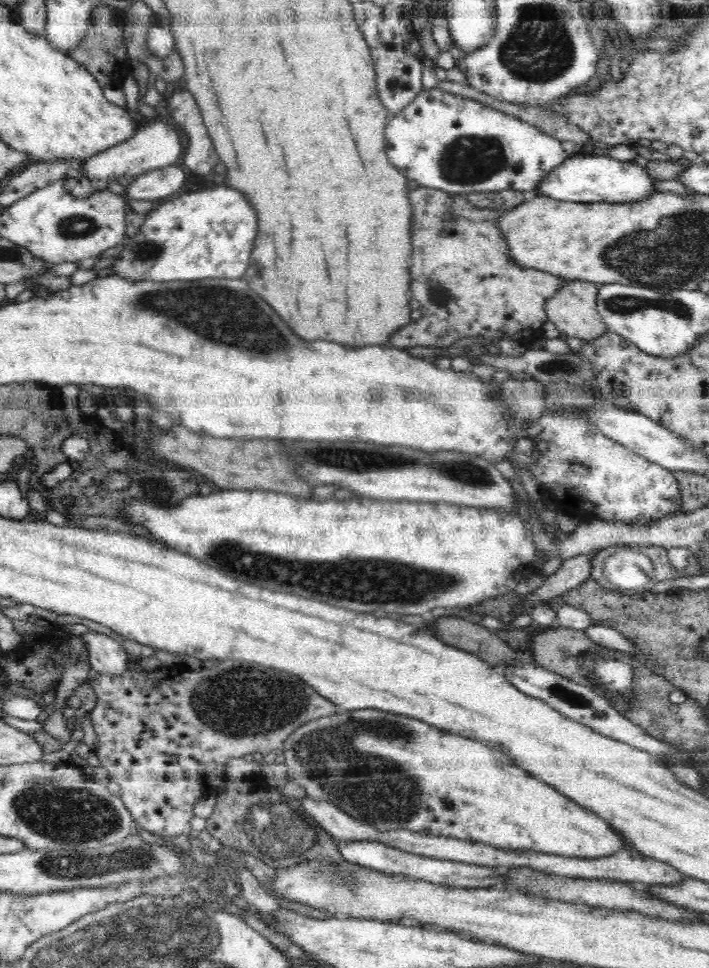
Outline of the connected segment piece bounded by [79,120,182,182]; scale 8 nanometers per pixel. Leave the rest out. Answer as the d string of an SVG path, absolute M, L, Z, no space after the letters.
M154 120L148 124L144 123L127 141L111 146L105 151L99 152L98 155L86 159L79 166L79 170L89 180L121 181L123 179L128 182L137 175L173 165L182 154L180 138L182 138L182 133L179 134L163 121Z

